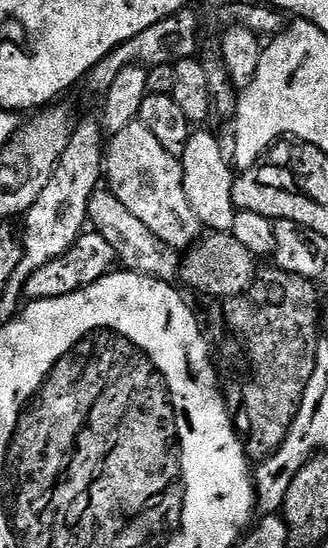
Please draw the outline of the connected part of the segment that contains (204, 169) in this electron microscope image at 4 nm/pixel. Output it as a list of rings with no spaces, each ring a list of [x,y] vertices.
[[[208,129],[193,130],[186,141],[186,149],[182,156],[184,169],[184,188],[186,197],[200,219],[201,224],[212,233],[231,232],[236,216],[236,206],[232,200],[232,180],[234,167],[229,156],[224,156],[220,143],[211,135]]]

